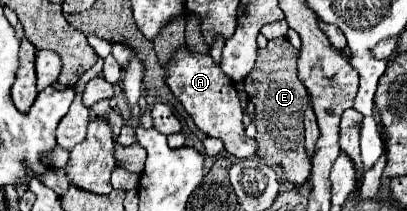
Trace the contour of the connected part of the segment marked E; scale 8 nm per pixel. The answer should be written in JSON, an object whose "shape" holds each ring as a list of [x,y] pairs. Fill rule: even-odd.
{"shape":[[[286,37],[268,41],[266,49],[258,51],[258,59],[250,75],[244,79],[244,89],[256,105],[256,155],[272,167],[280,167],[290,183],[304,183],[310,175],[310,159],[304,149],[304,123],[302,115],[310,105],[308,91],[296,73],[298,51]]]}

